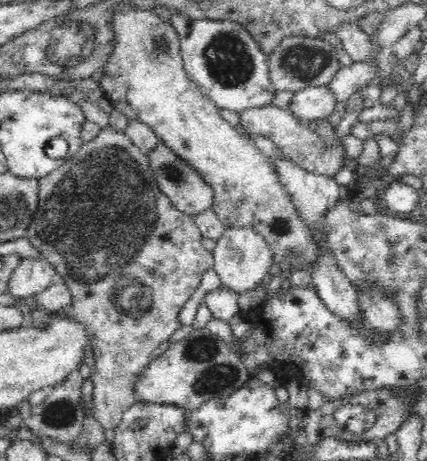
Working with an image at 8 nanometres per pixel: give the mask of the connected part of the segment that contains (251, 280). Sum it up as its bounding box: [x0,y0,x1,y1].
[213,225,274,295]

